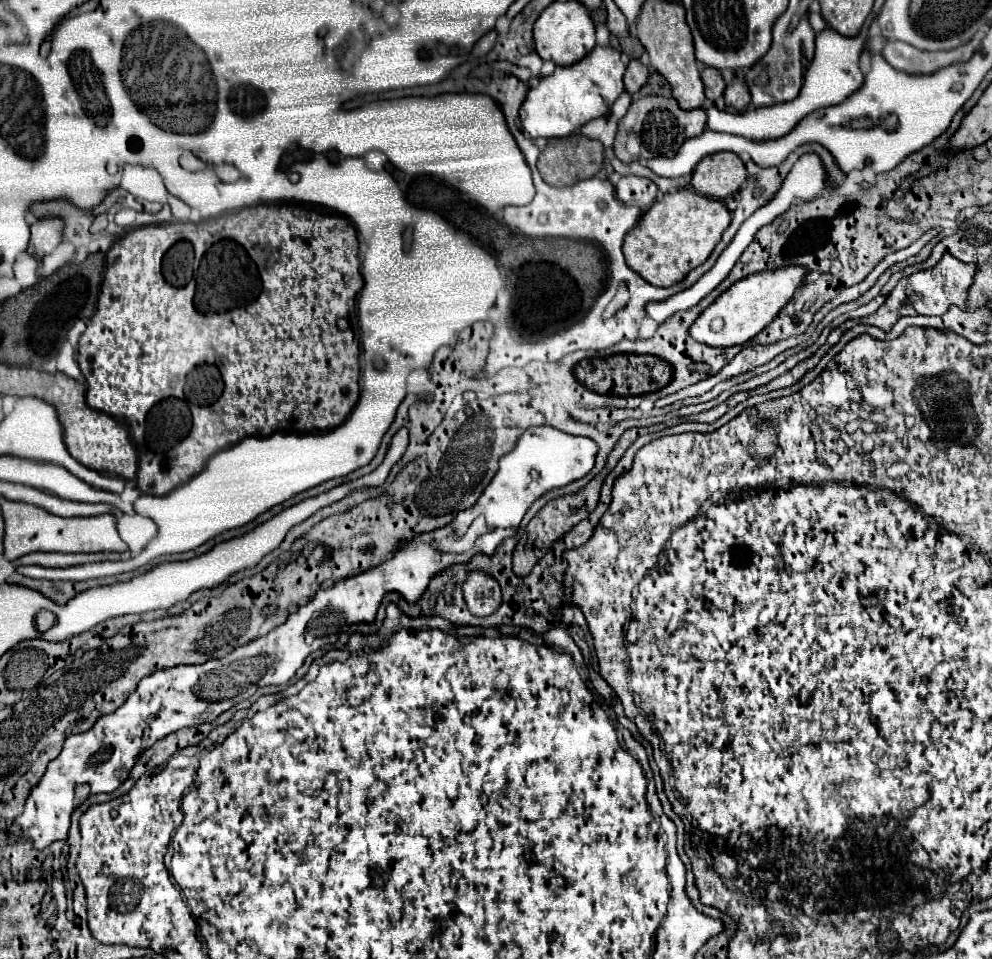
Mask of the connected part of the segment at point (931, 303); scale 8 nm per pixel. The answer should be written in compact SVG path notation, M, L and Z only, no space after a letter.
M945 252L943 258L939 260L939 264L935 264L933 268L923 270L923 272L915 272L909 278L899 280L899 284L891 290L891 294L887 296L885 304L879 310L873 312L871 316L865 316L865 318L855 320L855 324L873 324L873 326L889 332L893 328L895 320L899 320L899 316L945 314L951 304L957 304L957 306L963 308L965 306L967 290L969 290L969 286L973 282L973 276L971 274L975 274L975 264L965 264L965 262L953 258L951 254Z

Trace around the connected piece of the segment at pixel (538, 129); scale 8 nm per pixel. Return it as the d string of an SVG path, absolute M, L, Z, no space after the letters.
M595 46L577 64L557 66L551 76L543 76L529 88L521 106L523 130L531 138L563 138L577 132L585 122L609 114L611 104L625 90L623 74L625 64L621 62L621 52L611 46Z

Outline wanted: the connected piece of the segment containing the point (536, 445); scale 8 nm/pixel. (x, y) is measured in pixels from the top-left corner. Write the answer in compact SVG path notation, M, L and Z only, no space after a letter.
M551 426L527 428L519 436L515 448L499 458L499 470L495 478L483 490L483 496L479 496L477 502L479 514L487 518L487 526L495 526L491 530L499 530L499 532L509 530L513 536L525 512L541 494L545 494L551 488L565 486L573 480L579 480L593 468L595 452L597 446L589 438L573 436Z

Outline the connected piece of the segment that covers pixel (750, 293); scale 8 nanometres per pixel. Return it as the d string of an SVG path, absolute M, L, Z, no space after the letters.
M787 266L775 272L757 272L739 280L735 286L725 290L689 328L689 336L701 344L723 348L745 344L755 334L759 334L777 314L779 310L791 300L793 292L801 286L805 276L805 268Z

